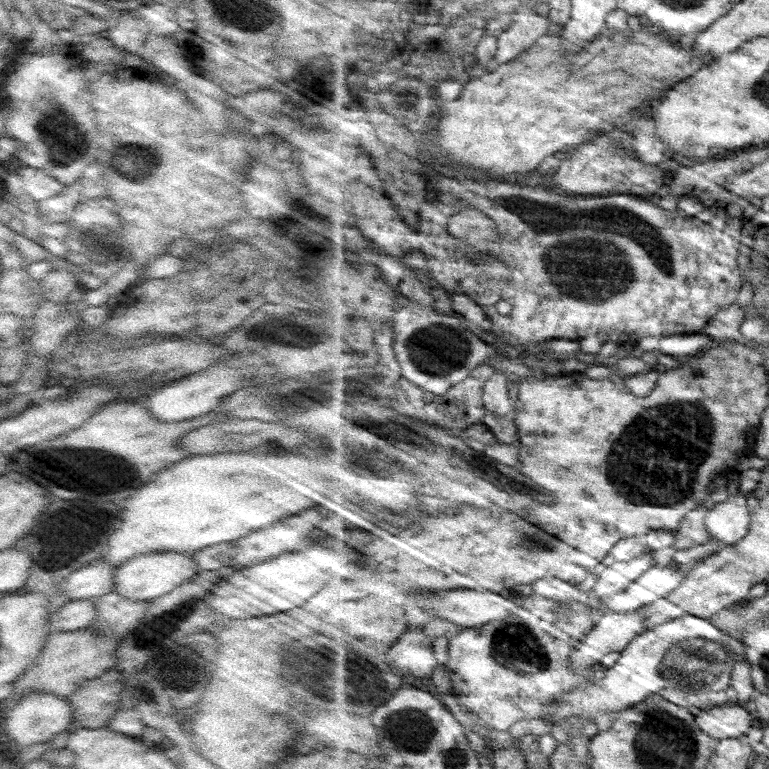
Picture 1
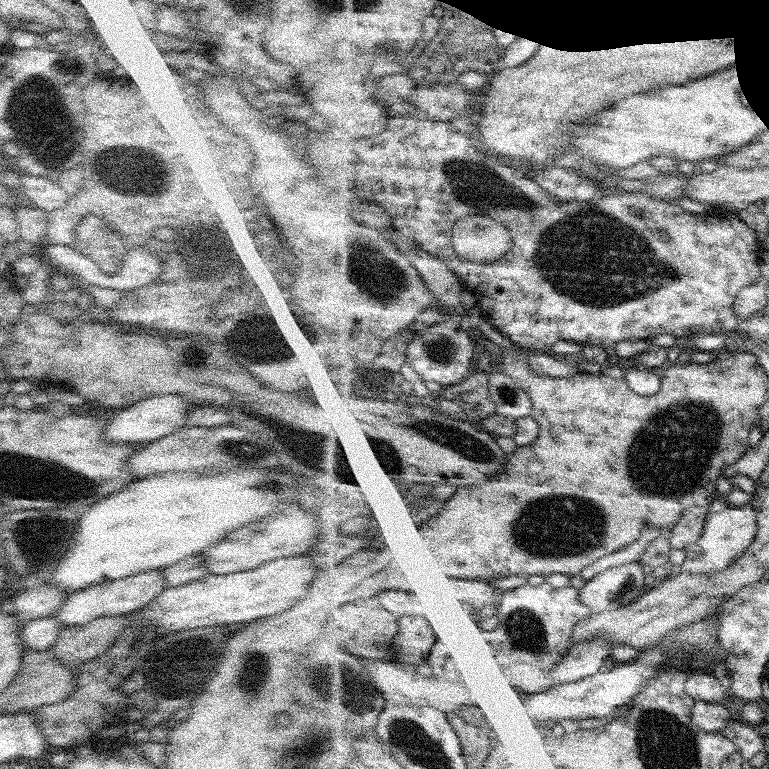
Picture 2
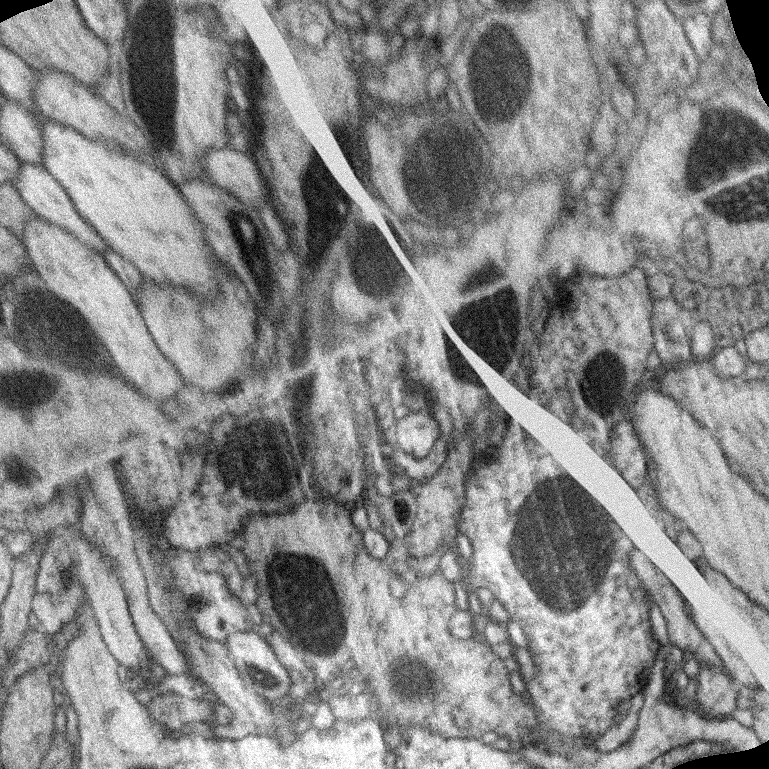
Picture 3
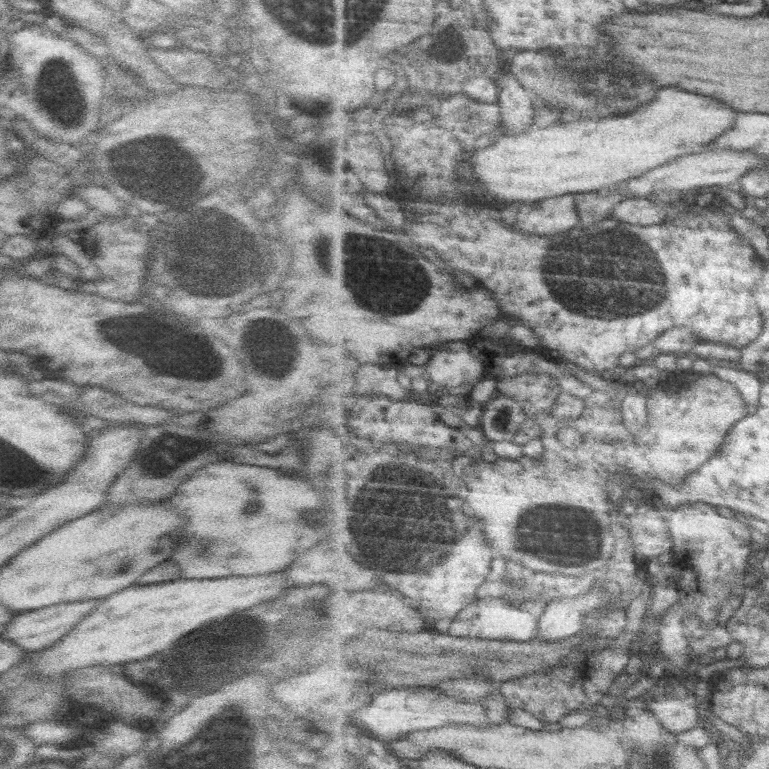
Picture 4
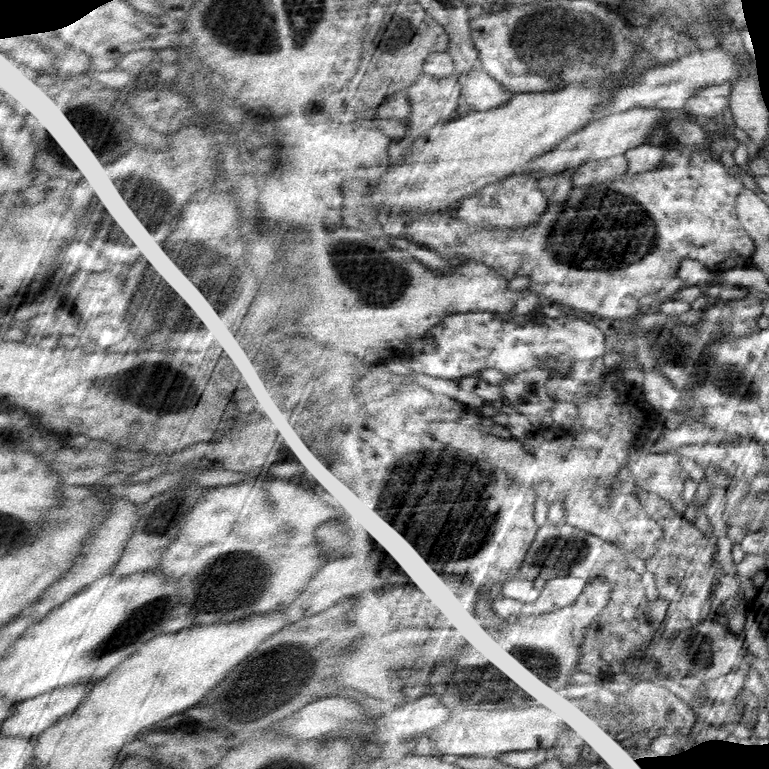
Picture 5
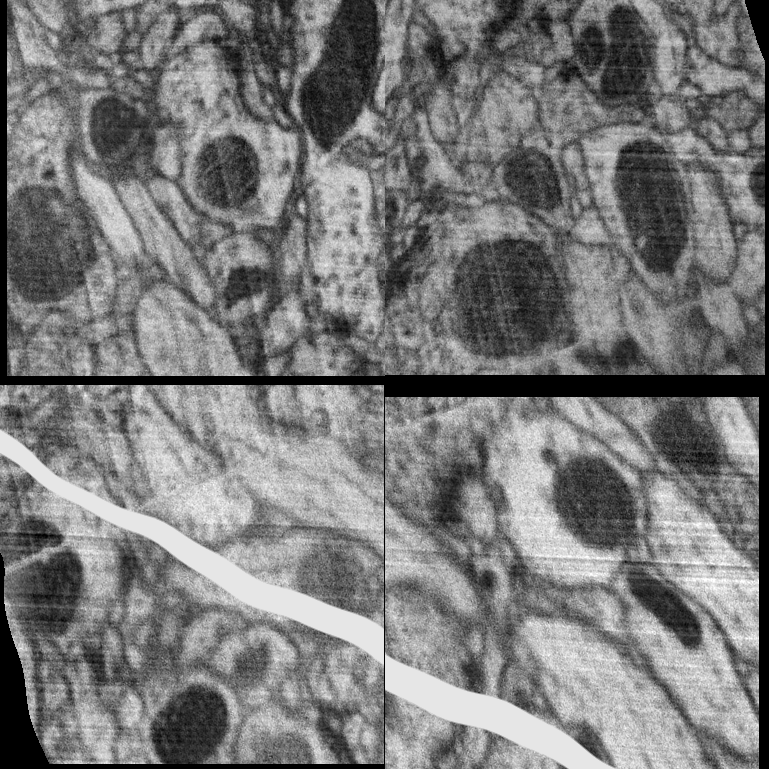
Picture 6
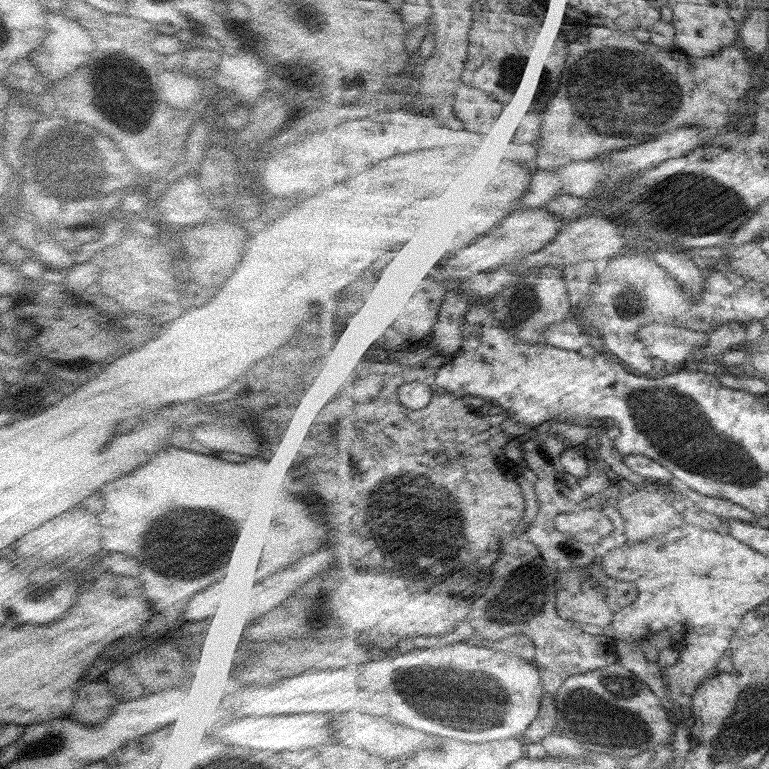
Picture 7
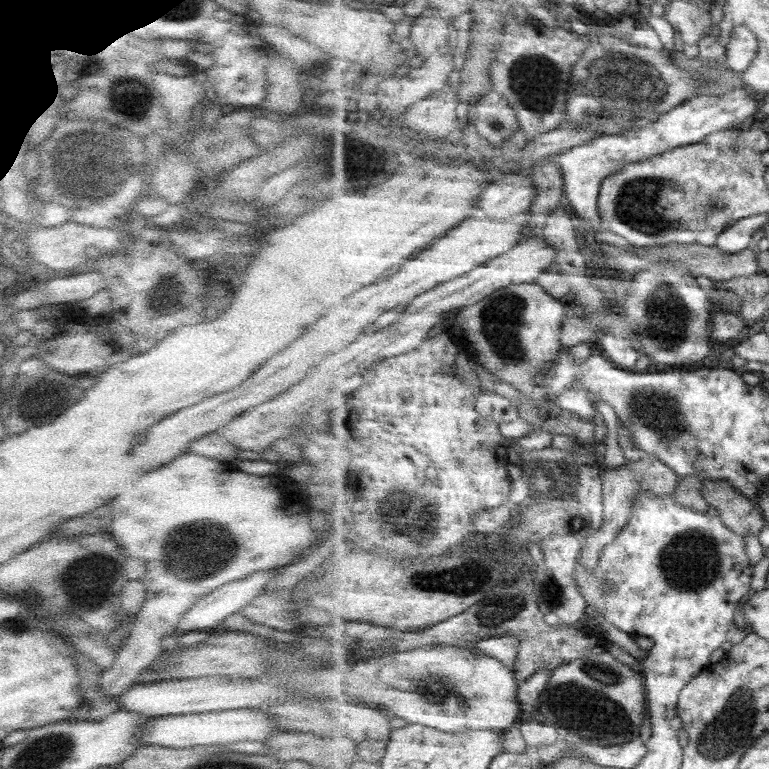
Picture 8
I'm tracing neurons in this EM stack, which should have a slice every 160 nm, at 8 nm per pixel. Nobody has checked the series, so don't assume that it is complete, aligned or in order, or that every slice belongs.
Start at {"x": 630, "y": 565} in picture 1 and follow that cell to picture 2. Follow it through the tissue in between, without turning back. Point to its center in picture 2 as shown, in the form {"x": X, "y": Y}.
{"x": 623, "y": 585}

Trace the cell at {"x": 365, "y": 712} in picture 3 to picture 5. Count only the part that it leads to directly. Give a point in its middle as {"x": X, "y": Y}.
{"x": 663, "y": 473}

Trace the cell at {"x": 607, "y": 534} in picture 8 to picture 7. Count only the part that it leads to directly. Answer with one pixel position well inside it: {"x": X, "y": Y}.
{"x": 647, "y": 514}

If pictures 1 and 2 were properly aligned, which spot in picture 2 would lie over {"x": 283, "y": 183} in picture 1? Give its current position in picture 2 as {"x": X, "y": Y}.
{"x": 290, "y": 179}

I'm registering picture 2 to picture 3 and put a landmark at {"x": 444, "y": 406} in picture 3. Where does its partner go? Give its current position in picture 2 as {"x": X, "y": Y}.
{"x": 428, "y": 328}

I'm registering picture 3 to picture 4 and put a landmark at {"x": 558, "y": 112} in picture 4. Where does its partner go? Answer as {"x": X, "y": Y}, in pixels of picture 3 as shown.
{"x": 713, "y": 429}

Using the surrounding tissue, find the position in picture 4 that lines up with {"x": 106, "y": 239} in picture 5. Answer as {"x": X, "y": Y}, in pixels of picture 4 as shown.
{"x": 142, "y": 189}

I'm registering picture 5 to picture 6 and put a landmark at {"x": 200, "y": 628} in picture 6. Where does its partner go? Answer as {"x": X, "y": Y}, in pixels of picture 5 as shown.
{"x": 185, "y": 164}

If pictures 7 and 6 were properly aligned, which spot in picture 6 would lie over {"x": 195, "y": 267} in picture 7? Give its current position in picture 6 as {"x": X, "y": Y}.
{"x": 344, "y": 577}

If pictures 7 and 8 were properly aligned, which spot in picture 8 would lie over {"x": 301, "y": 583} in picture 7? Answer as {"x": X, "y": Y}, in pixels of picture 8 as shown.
{"x": 291, "y": 578}

